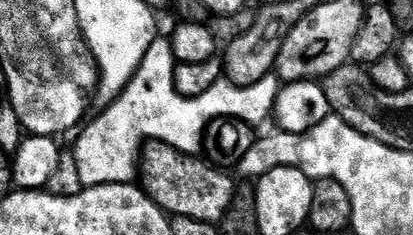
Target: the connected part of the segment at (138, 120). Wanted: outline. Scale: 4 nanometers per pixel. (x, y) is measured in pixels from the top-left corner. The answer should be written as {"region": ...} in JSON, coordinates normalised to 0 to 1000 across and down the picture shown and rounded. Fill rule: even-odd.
{"region":[[[361,226],[358,234],[346,243],[344,268],[337,277],[334,302],[320,328],[315,353],[308,357],[308,370],[291,391],[288,409],[278,417],[254,460],[245,468],[223,515],[220,506],[196,545],[199,566],[191,574],[184,617],[179,626],[179,711],[184,719],[184,736],[194,762],[194,787],[203,796],[220,796],[228,787],[257,787],[257,783],[283,783],[298,766],[295,732],[300,732],[310,711],[310,668],[320,664],[327,643],[332,655],[334,643],[334,587],[344,591],[341,600],[387,600],[402,609],[407,621],[421,626],[426,638],[438,651],[453,651],[455,664],[477,664],[492,638],[492,587],[496,579],[496,557],[506,523],[518,511],[542,506],[542,485],[533,481],[533,472],[518,472],[518,489],[504,489],[504,481],[494,481],[494,443],[489,443],[489,409],[475,413],[443,413],[438,409],[426,374],[421,370],[421,294],[407,285],[407,294],[397,294],[397,251],[387,234],[375,234],[375,226]]]}

